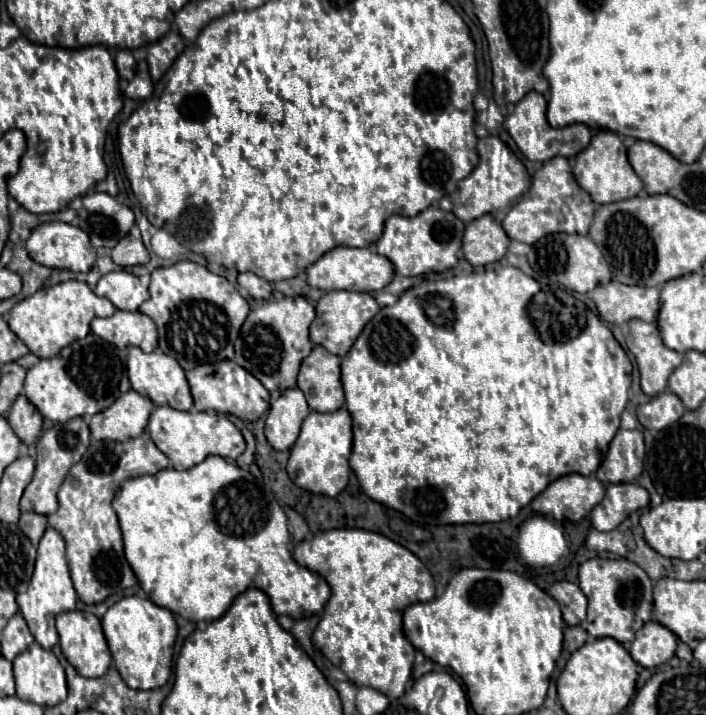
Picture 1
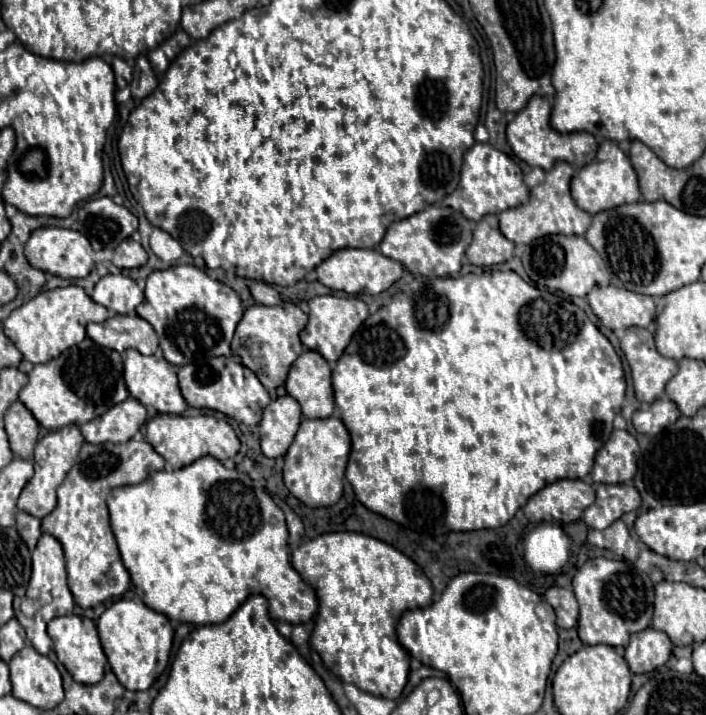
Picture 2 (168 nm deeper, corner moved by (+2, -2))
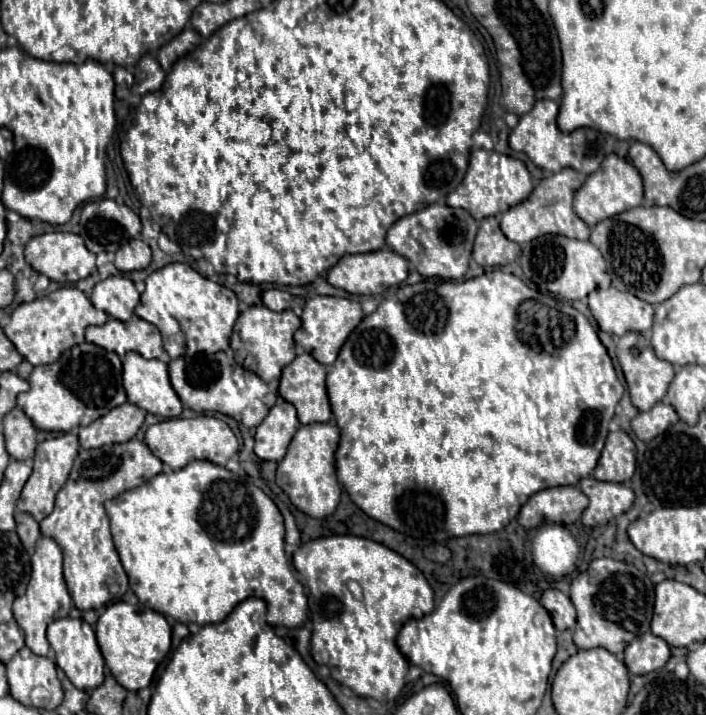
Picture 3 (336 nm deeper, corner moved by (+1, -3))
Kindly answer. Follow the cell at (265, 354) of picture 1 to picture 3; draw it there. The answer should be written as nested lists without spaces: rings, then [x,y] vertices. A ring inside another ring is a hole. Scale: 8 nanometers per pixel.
[[[250,306],[244,310],[234,326],[234,334],[230,340],[230,346],[234,350],[234,358],[242,368],[258,374],[264,382],[278,380],[282,374],[282,368],[290,364],[296,354],[294,354],[294,332],[302,326],[302,320],[292,312],[292,310],[282,310],[274,312],[266,306]]]

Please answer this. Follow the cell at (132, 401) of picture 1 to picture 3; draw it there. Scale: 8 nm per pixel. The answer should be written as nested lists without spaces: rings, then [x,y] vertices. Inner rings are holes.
[[[122,404],[112,408],[106,416],[98,418],[88,426],[80,426],[78,436],[84,448],[100,448],[106,444],[126,442],[136,436],[144,422],[146,412],[136,404]]]

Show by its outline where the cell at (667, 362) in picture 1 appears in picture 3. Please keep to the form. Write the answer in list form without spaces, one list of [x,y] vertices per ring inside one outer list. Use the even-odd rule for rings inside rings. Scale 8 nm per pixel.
[[[626,332],[618,344],[616,344],[616,356],[622,366],[624,378],[628,382],[630,400],[638,410],[650,410],[656,402],[660,402],[668,390],[668,384],[674,378],[674,366],[666,360],[660,360],[654,354],[654,348],[650,344],[650,336],[642,332]]]

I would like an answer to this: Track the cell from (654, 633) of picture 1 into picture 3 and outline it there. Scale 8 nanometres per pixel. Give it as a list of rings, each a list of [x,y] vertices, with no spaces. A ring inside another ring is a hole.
[[[642,634],[636,636],[626,646],[626,668],[630,674],[648,674],[658,668],[662,668],[670,658],[670,646],[654,636],[654,634]]]

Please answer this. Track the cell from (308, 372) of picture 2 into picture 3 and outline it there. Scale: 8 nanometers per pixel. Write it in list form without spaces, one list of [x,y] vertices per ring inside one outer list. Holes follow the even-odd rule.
[[[300,354],[282,370],[280,396],[294,404],[302,424],[328,422],[332,418],[326,394],[326,368],[310,354]]]

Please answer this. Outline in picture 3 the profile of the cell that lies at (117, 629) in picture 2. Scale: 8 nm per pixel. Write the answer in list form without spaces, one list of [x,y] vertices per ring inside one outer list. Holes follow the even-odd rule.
[[[118,600],[110,604],[106,612],[100,616],[96,624],[96,638],[106,666],[110,668],[118,684],[122,684],[126,690],[138,692],[142,688],[148,688],[158,664],[170,652],[172,628],[162,614],[146,606],[132,606],[128,602]]]

